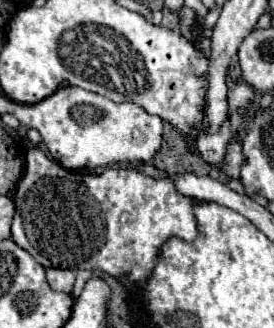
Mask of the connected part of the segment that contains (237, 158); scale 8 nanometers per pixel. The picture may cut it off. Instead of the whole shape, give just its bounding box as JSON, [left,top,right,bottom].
[225,141,245,179]

